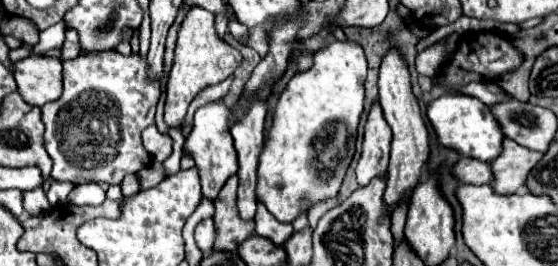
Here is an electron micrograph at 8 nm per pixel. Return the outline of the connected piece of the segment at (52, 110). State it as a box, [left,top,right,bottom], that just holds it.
[40,51,160,185]

